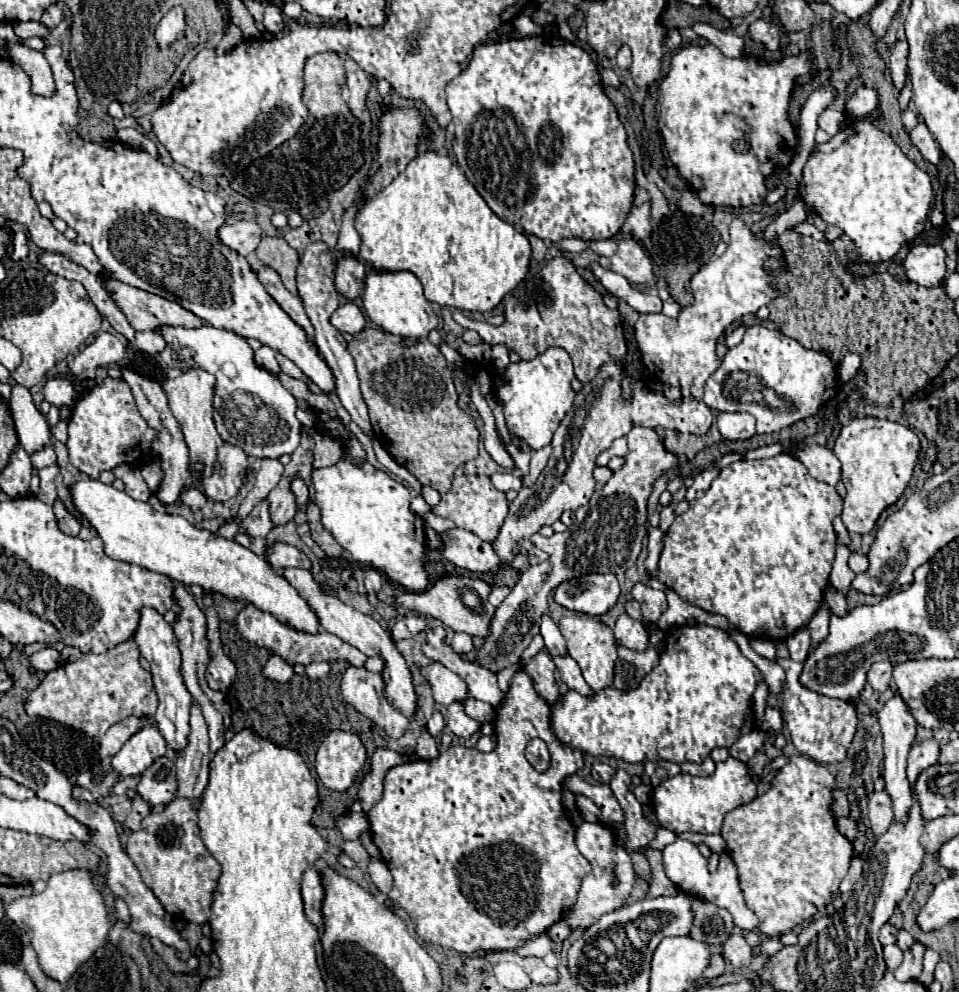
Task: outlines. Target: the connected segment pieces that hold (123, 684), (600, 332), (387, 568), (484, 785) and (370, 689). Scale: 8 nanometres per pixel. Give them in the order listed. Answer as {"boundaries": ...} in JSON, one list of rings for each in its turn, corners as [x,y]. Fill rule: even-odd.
{"boundaries":[[[[127,640],[103,654],[83,654],[77,662],[67,662],[51,670],[39,688],[31,692],[25,710],[27,714],[51,718],[83,730],[91,738],[99,738],[109,726],[127,716],[151,718],[157,710],[157,694],[151,674],[139,664],[137,644]]],[[[557,256],[549,260],[533,278],[521,282],[519,288],[507,294],[503,304],[505,324],[497,328],[487,322],[465,318],[457,308],[453,308],[451,314],[457,324],[475,330],[489,346],[505,344],[509,350],[515,350],[523,360],[535,358],[549,346],[565,348],[573,360],[575,376],[583,384],[589,382],[605,362],[619,360],[627,352],[617,308],[607,308],[603,304],[603,296],[587,284],[587,280],[577,272],[575,264],[567,256]]],[[[347,460],[313,470],[315,504],[321,510],[321,524],[351,554],[351,562],[367,564],[385,572],[407,590],[427,588],[425,564],[425,524],[411,514],[409,488],[385,472],[365,462],[361,468]],[[419,524],[419,530],[417,530]]],[[[519,670],[519,672],[515,672],[503,702],[495,708],[493,726],[495,726],[497,746],[491,752],[479,752],[475,748],[465,748],[465,746],[449,746],[435,760],[411,760],[407,764],[393,766],[387,772],[383,798],[369,810],[369,826],[371,826],[375,846],[381,850],[381,856],[395,878],[393,890],[387,894],[387,898],[389,898],[389,902],[397,904],[413,918],[417,936],[423,938],[427,944],[441,946],[441,948],[447,948],[447,950],[453,950],[459,954],[473,954],[477,950],[515,950],[523,942],[547,932],[547,928],[551,928],[555,922],[559,922],[563,918],[563,912],[575,904],[577,890],[581,886],[581,880],[591,872],[591,864],[575,846],[575,824],[567,816],[567,810],[561,800],[561,790],[563,790],[565,778],[577,774],[583,768],[583,752],[573,750],[555,738],[555,734],[549,728],[549,714],[551,714],[549,704],[535,692],[533,682],[527,676],[527,672]],[[531,738],[541,738],[549,746],[551,766],[545,772],[537,772],[525,758],[525,746],[529,744]]],[[[349,666],[341,680],[341,694],[357,712],[373,720],[391,738],[399,740],[407,732],[409,720],[385,698],[381,674]]]]}

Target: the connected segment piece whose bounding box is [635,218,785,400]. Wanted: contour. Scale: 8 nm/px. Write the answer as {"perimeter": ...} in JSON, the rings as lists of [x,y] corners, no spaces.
{"perimeter":[[[739,218],[731,222],[729,232],[731,242],[725,254],[701,266],[701,270],[691,278],[695,296],[693,306],[683,308],[675,320],[663,314],[641,314],[637,320],[635,338],[649,374],[645,382],[651,390],[665,394],[671,400],[681,396],[699,398],[703,394],[705,380],[721,364],[715,354],[715,344],[723,330],[743,314],[755,314],[777,296],[777,290],[771,286],[773,276],[765,270],[765,260],[771,256],[781,260],[781,266],[785,266],[785,254],[777,244],[777,238],[765,240],[763,232],[755,238],[749,226]]]}

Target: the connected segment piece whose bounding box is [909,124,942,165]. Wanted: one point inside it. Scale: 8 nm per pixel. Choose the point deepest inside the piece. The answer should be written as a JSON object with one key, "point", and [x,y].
{"point":[921,138]}

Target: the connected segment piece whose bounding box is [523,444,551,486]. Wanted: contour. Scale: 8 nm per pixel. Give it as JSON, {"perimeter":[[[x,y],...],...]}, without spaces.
{"perimeter":[[[549,444],[549,446],[543,446],[543,448],[539,448],[539,450],[535,450],[535,452],[531,454],[529,474],[523,478],[523,484],[525,484],[525,486],[531,486],[531,484],[537,480],[537,476],[539,476],[541,470],[545,468],[549,456],[551,456],[551,444]]]}

